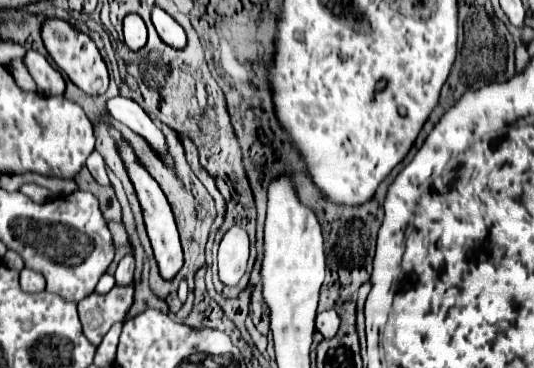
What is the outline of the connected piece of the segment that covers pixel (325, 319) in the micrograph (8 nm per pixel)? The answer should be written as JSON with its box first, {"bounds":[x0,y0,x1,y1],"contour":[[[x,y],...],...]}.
{"bounds":[316,311,340,339],"contour":[[[324,311],[324,313],[316,315],[316,329],[326,339],[334,337],[338,333],[338,327],[340,327],[340,317],[336,315],[336,311]]]}

